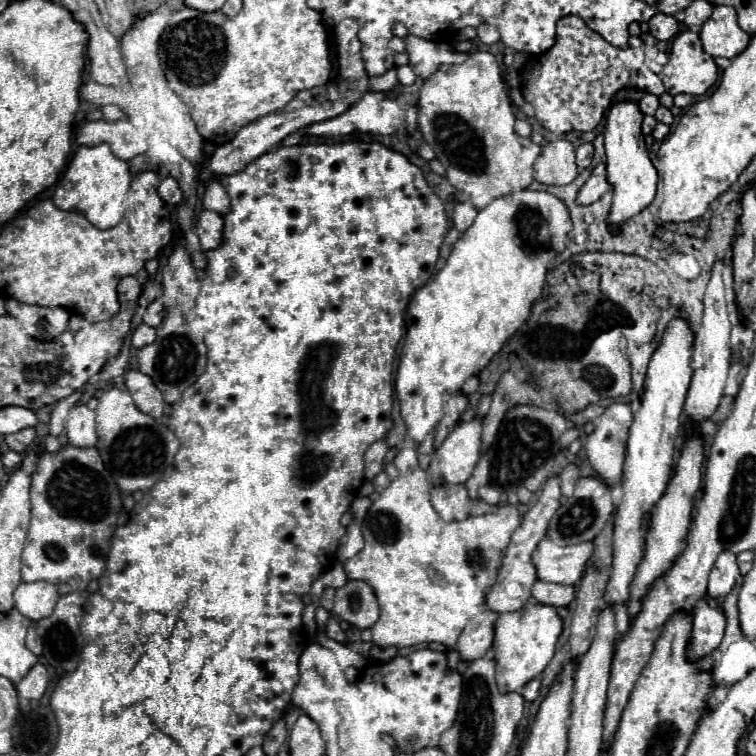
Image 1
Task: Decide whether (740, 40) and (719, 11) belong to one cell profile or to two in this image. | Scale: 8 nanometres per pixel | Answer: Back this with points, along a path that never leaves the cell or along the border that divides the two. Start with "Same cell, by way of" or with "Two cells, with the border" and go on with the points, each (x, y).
Same cell, by way of (734, 28), (731, 14)

